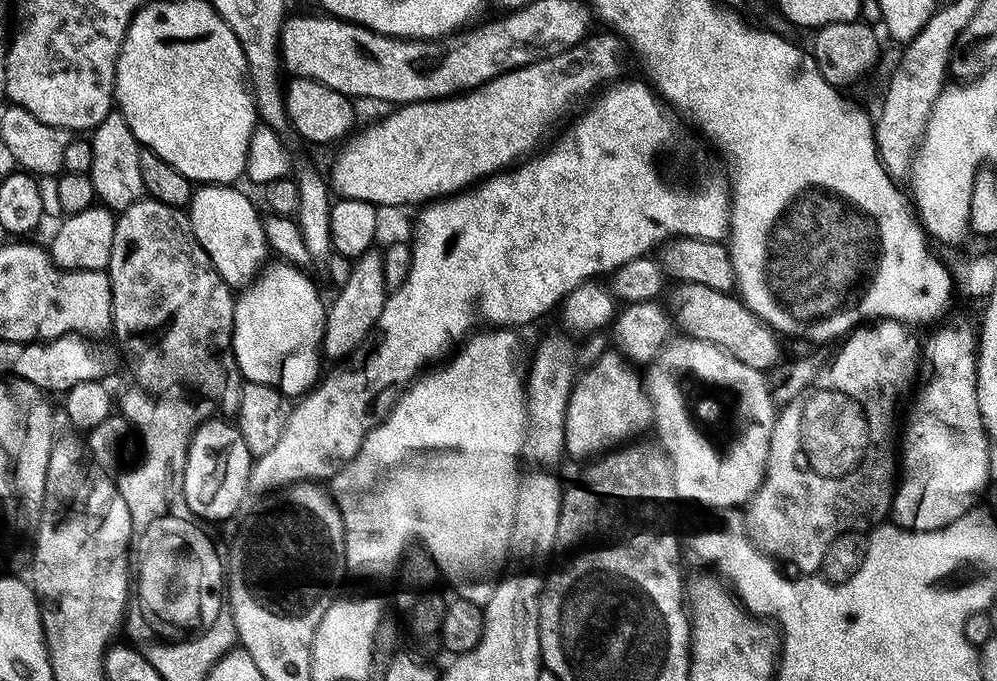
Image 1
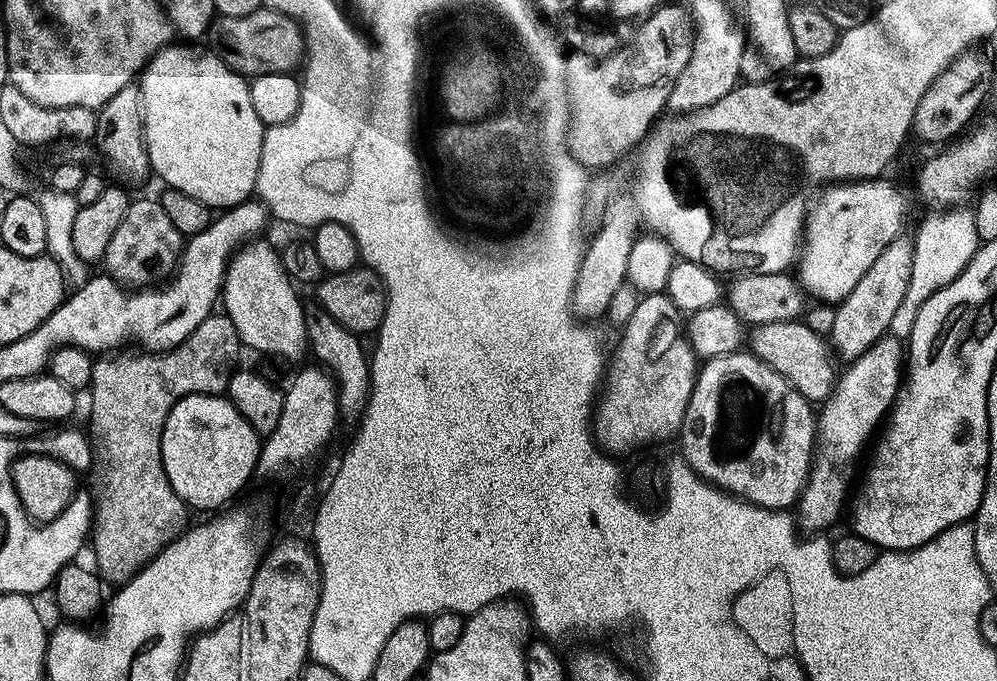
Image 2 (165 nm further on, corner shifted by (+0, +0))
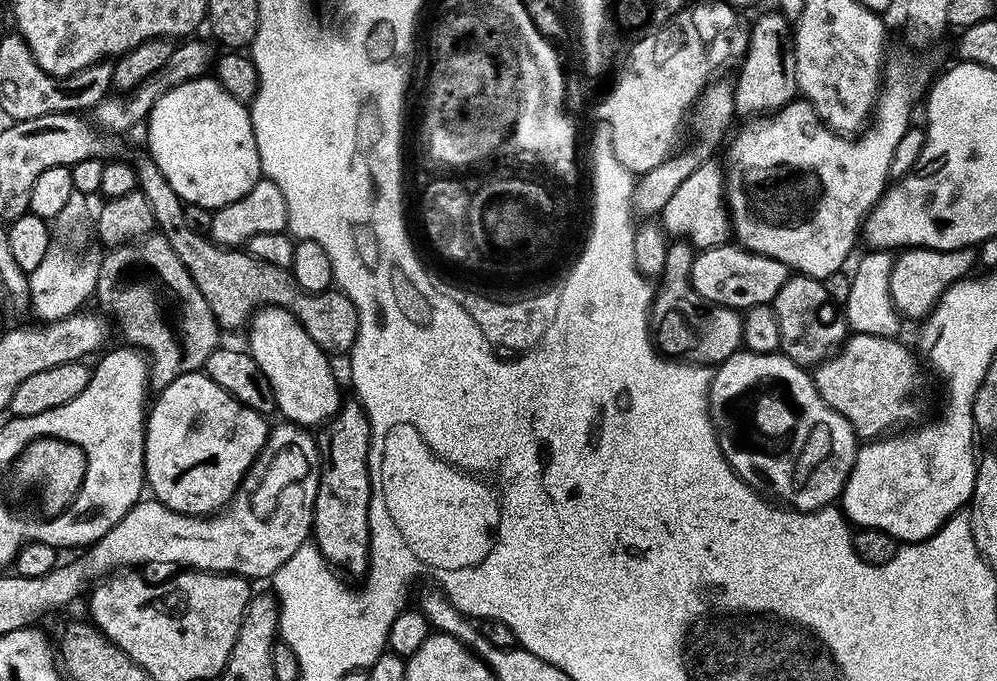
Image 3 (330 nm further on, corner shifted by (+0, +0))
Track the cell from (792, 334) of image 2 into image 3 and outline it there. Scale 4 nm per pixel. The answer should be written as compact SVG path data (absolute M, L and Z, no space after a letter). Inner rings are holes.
M855 333L849 335L839 351L829 356L821 364L815 365L814 379L818 394L822 394L826 406L830 406L838 414L842 414L846 422L850 422L850 426L861 441L875 440L893 430L903 429L911 420L921 419L919 418L920 396L916 393L920 388L921 361L913 349L912 353L906 345L899 344L899 342L900 340L896 338Z

